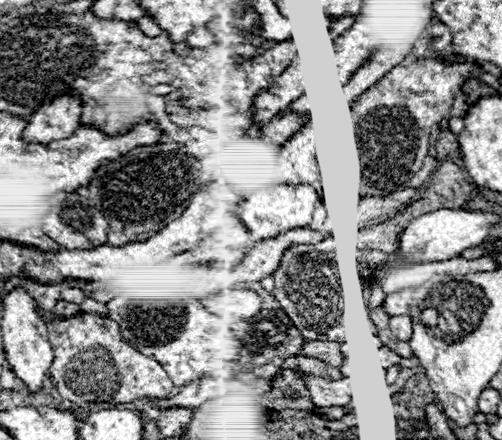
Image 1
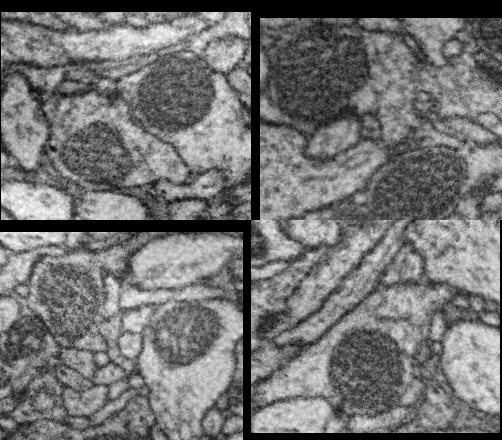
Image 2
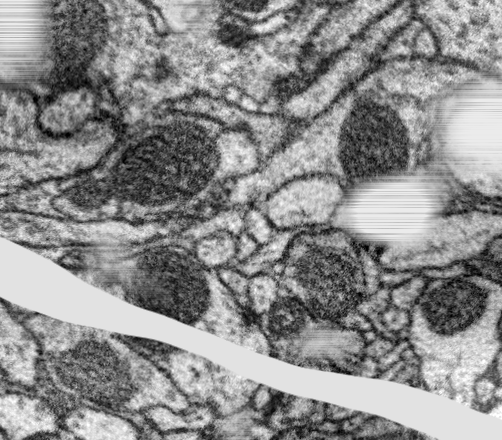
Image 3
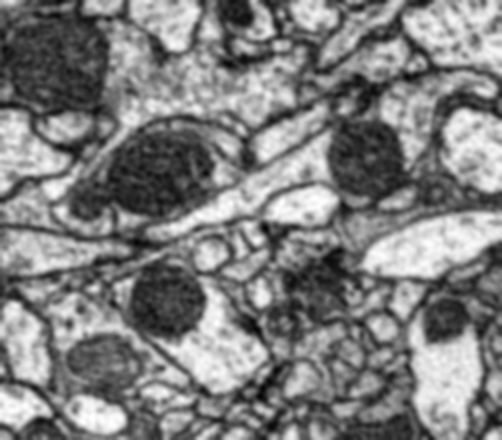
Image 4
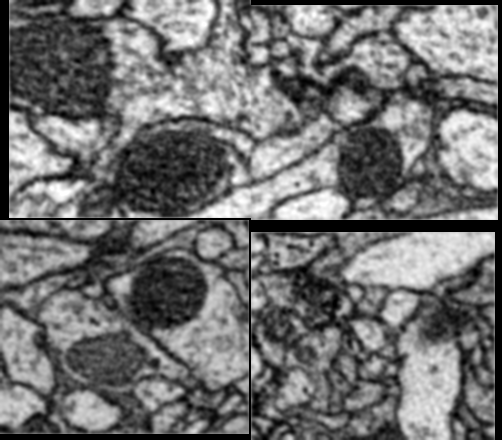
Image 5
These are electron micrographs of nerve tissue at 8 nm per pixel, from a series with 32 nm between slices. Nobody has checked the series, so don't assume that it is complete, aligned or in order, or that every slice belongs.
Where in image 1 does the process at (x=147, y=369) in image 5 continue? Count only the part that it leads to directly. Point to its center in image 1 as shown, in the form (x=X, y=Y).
(x=90, y=360)

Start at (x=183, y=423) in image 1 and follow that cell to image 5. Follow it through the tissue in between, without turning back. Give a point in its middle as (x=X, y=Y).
(x=160, y=425)

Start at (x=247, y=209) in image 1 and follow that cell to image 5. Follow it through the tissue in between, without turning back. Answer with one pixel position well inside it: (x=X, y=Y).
(x=321, y=209)

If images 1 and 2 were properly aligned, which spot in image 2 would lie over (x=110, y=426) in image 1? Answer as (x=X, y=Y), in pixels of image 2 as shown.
(x=116, y=207)

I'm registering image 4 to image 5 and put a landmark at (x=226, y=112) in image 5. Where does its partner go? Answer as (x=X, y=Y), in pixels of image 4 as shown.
(x=210, y=113)

